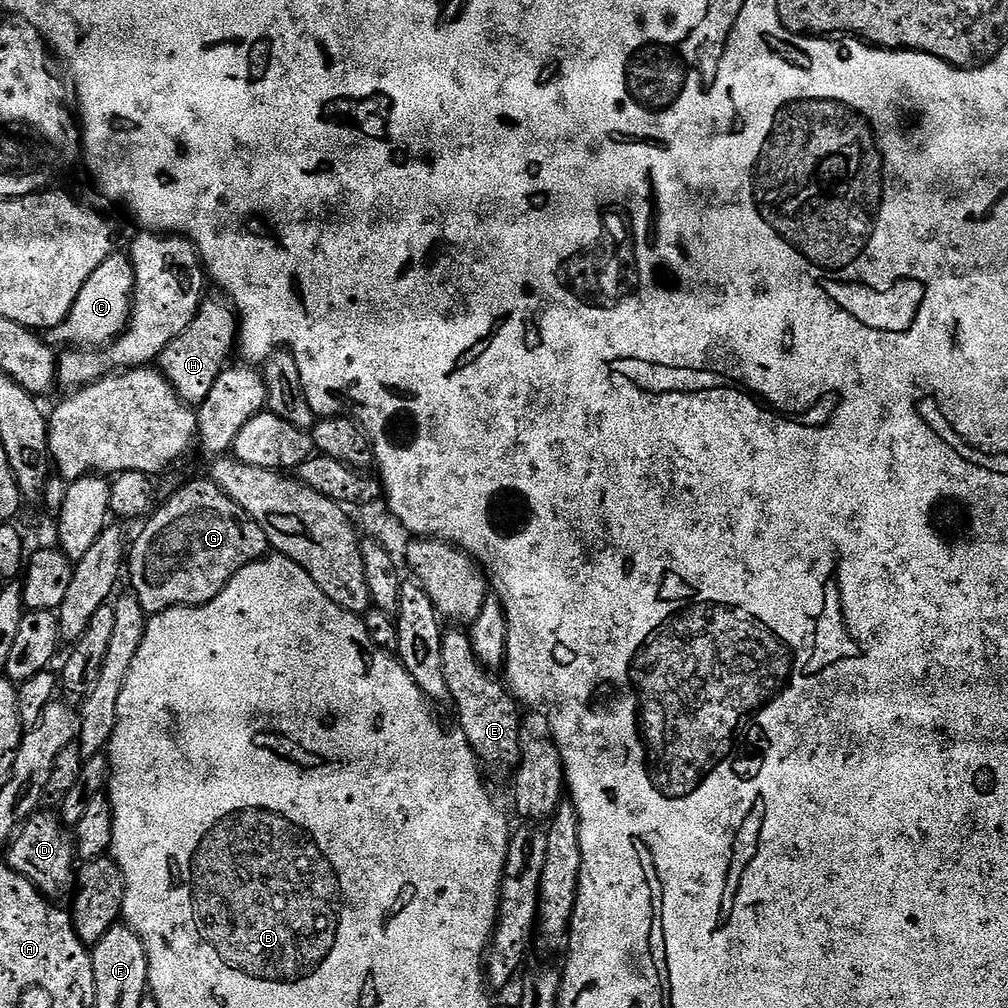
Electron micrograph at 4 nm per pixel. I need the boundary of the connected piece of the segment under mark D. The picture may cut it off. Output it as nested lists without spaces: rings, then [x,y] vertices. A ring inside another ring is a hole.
[[[37,811],[12,837],[7,845],[8,867],[26,878],[49,901],[59,901],[59,896],[71,897],[74,892],[74,869],[78,864],[76,846],[63,819],[52,812]]]

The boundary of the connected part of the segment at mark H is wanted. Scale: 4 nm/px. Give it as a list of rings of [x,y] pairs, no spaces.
[[[209,295],[200,301],[200,309],[196,311],[196,317],[186,326],[186,330],[162,354],[158,357],[159,371],[163,372],[174,390],[179,396],[193,406],[198,406],[210,394],[214,382],[229,367],[228,360],[238,348],[238,337],[240,336],[240,317],[237,316],[231,300],[223,295]]]

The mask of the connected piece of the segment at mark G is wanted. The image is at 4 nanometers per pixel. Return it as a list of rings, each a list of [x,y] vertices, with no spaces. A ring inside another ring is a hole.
[[[210,478],[204,480],[192,480],[189,484],[184,484],[168,501],[161,503],[159,507],[153,511],[152,515],[143,521],[141,530],[130,544],[130,551],[126,557],[126,576],[132,579],[131,591],[134,593],[136,600],[142,606],[145,614],[155,614],[157,612],[165,612],[171,608],[197,608],[199,604],[209,604],[214,598],[218,598],[218,594],[230,582],[230,578],[234,578],[234,574],[238,570],[242,570],[248,564],[253,564],[256,560],[263,560],[269,555],[270,545],[266,534],[262,530],[262,526],[258,526],[258,522],[254,522],[254,518],[250,514],[246,514],[246,510],[242,510],[242,506],[238,506],[238,502],[234,502],[225,494],[224,489],[219,488],[217,484]]]

